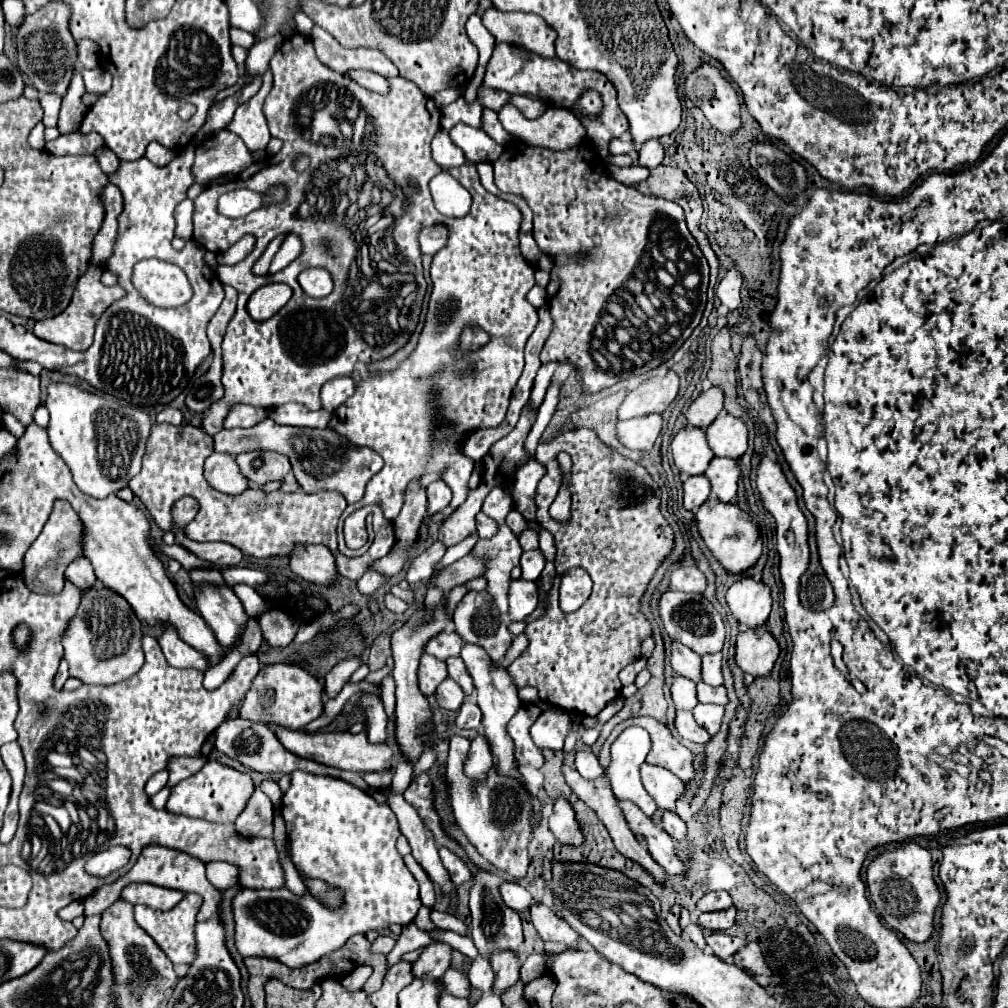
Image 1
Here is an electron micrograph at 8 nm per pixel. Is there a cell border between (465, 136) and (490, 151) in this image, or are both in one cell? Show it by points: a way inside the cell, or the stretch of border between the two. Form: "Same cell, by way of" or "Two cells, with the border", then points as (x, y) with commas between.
Same cell, by way of (478, 140)

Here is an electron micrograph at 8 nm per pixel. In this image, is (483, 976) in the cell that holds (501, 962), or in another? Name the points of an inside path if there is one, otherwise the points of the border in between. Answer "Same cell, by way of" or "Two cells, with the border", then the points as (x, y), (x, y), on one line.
Two cells, with the border (489, 960), (495, 977), (495, 981), (493, 982), (491, 992)

